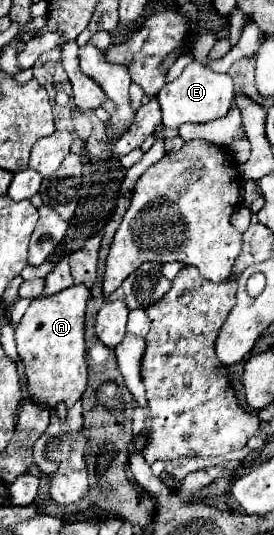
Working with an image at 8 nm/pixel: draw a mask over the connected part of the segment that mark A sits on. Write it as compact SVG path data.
M84 284L66 288L64 292L32 300L24 320L16 326L16 344L20 360L26 366L28 394L36 404L56 406L64 402L68 408L82 398L88 386L84 314L90 290Z

